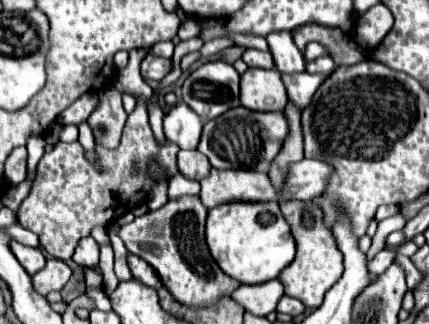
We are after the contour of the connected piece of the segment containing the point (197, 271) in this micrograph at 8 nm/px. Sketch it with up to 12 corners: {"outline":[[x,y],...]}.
{"outline":[[200,197],[170,199],[118,231],[180,303],[240,285],[210,259]]}

